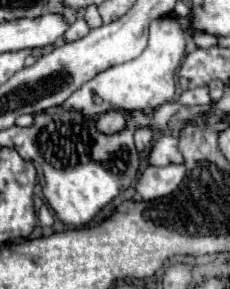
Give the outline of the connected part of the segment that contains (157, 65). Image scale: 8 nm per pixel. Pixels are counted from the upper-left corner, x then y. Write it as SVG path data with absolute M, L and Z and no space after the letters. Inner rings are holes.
M162 17L152 21L150 25L150 41L148 47L140 57L136 57L132 63L114 65L100 75L96 75L92 81L84 83L82 89L78 89L66 103L66 109L76 109L82 115L98 115L110 109L142 109L146 113L152 113L156 107L160 107L164 101L170 101L176 91L176 73L182 65L182 59L186 57L186 31L174 17ZM94 95L100 97L102 103L94 105Z

